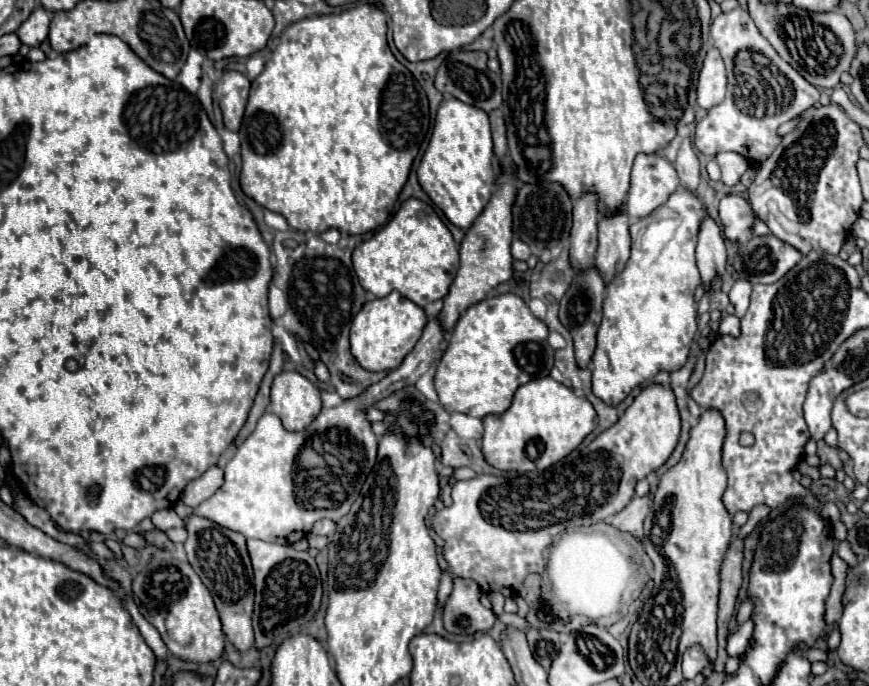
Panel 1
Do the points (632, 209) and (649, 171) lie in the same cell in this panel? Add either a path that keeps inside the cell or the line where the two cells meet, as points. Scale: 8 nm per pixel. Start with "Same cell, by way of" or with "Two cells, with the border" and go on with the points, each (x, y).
Same cell, by way of (644, 199)

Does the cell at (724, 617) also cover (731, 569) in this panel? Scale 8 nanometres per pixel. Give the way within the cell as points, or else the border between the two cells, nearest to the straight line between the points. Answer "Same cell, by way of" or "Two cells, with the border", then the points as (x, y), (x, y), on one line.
Same cell, by way of (727, 593)

